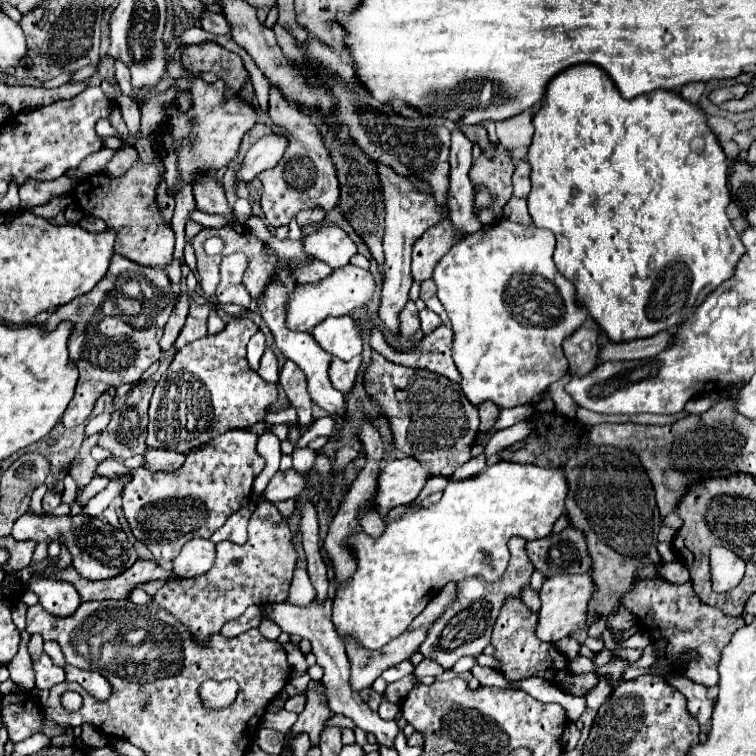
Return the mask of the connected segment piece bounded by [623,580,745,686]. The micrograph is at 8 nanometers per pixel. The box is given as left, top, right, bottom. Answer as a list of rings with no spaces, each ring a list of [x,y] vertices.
[[[641,580],[633,586],[633,590],[623,598],[623,604],[637,616],[639,626],[649,632],[653,638],[659,658],[657,658],[657,668],[663,672],[679,670],[679,654],[683,650],[695,650],[701,656],[701,662],[687,662],[683,666],[683,676],[689,680],[703,684],[703,686],[715,686],[719,682],[719,660],[721,660],[721,650],[731,642],[731,636],[735,630],[739,630],[745,622],[741,616],[729,618],[725,616],[719,608],[711,608],[703,604],[695,592],[693,586],[687,584],[671,584],[667,580]]]

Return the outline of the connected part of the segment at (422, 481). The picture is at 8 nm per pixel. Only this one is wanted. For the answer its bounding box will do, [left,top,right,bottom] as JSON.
[359,458,431,540]

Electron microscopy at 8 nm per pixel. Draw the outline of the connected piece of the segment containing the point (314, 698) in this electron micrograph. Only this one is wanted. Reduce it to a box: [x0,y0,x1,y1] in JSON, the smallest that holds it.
[291,680,331,746]

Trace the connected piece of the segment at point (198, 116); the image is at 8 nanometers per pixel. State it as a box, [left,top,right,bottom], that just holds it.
[157,80,257,182]

